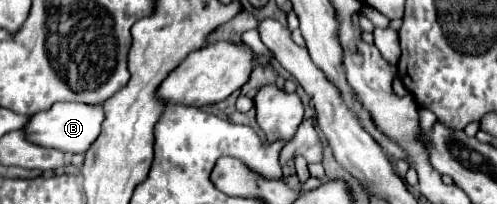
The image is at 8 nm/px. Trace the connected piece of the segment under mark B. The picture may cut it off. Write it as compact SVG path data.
M55 103L53 107L33 113L23 127L25 139L39 145L59 149L63 153L85 153L99 137L103 123L103 109L83 103Z

